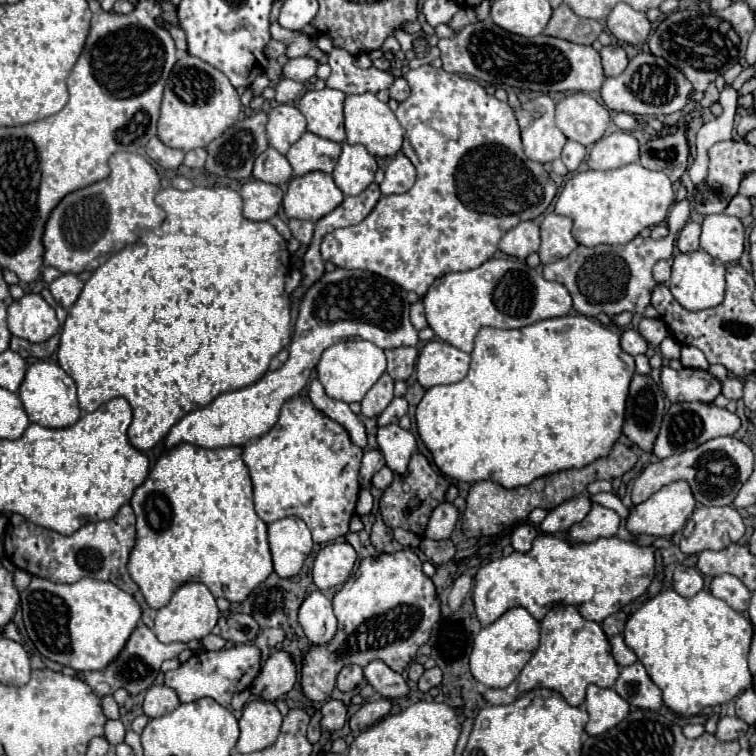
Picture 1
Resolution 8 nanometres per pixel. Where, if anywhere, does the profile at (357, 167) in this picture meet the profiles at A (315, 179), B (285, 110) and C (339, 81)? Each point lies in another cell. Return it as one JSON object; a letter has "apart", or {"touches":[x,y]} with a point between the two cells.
{"A":{"touches":[336,186]},"B":"apart","C":"apart"}

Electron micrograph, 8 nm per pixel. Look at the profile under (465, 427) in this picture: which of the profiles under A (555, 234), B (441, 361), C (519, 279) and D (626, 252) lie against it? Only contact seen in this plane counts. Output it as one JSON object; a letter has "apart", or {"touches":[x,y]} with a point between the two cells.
{"A":"apart","B":{"touches":[457,381]},"C":{"touches":[514,328]},"D":{"touches":[585,315]}}

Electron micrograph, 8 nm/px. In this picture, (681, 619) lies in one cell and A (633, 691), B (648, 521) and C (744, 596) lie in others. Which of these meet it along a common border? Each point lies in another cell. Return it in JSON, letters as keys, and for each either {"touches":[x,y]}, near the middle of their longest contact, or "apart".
{"A":{"touches":[652,680]},"B":"apart","C":{"touches":[724,601]}}

